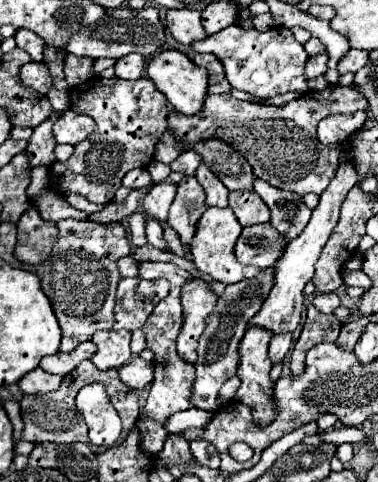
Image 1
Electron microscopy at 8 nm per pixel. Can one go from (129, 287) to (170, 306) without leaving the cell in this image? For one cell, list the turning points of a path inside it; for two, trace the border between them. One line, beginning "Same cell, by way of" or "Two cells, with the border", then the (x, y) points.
Two cells, with the border (139, 277), (151, 281), (166, 279), (169, 282), (168, 296), (166, 296), (154, 308), (152, 315), (148, 318), (148, 321), (141, 327), (141, 329)

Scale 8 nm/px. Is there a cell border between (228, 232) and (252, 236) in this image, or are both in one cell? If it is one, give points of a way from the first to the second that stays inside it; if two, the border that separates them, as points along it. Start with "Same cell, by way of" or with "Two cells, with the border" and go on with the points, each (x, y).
Two cells, with the border (243, 227), (242, 233), (240, 234), (240, 237), (238, 238), (235, 247), (236, 258), (239, 261), (241, 261), (242, 264), (254, 265), (258, 267)

